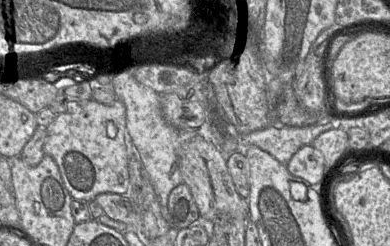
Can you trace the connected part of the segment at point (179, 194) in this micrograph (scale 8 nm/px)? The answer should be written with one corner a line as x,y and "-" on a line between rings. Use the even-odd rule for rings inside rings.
183,182
176,186
168,198
172,229
187,228
198,220
200,213
189,187

